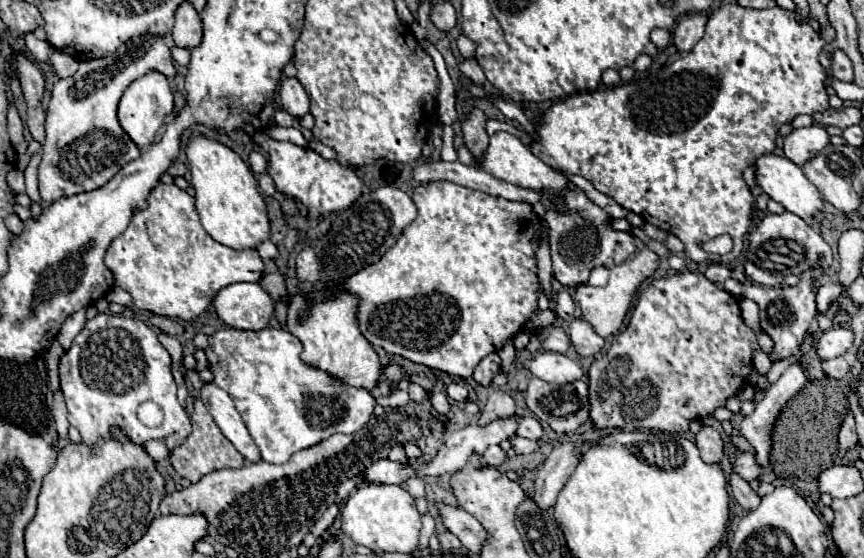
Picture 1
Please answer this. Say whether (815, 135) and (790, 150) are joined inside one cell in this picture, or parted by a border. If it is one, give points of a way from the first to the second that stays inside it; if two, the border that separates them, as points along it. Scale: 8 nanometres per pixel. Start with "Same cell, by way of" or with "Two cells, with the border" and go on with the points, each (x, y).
Same cell, by way of (802, 145)

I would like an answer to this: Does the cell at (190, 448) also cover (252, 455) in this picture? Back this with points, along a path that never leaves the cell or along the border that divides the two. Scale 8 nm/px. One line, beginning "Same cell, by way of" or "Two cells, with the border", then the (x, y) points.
Two cells, with the border (198, 397), (206, 405), (207, 411), (212, 415), (214, 422), (220, 428), (220, 432), (230, 440), (234, 448), (245, 458), (245, 461)

